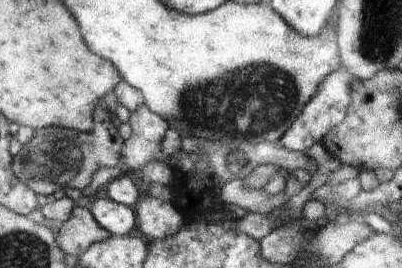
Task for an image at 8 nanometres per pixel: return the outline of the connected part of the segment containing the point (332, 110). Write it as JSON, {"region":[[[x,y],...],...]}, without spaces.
{"region":[[[343,67],[328,74],[317,87],[316,93],[311,97],[311,100],[299,113],[291,128],[278,140],[277,145],[295,152],[305,153],[313,144],[321,143],[333,127],[345,120],[351,102],[350,86],[353,81],[354,79]]]}

